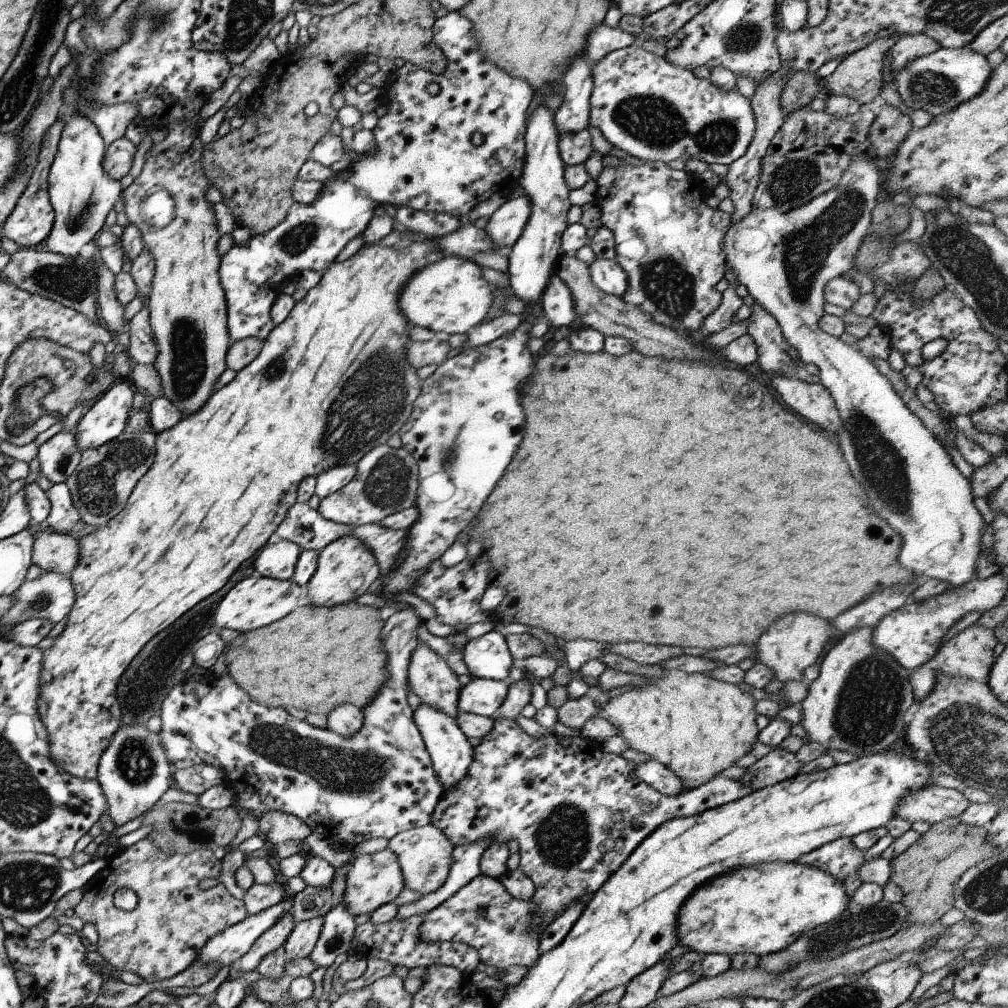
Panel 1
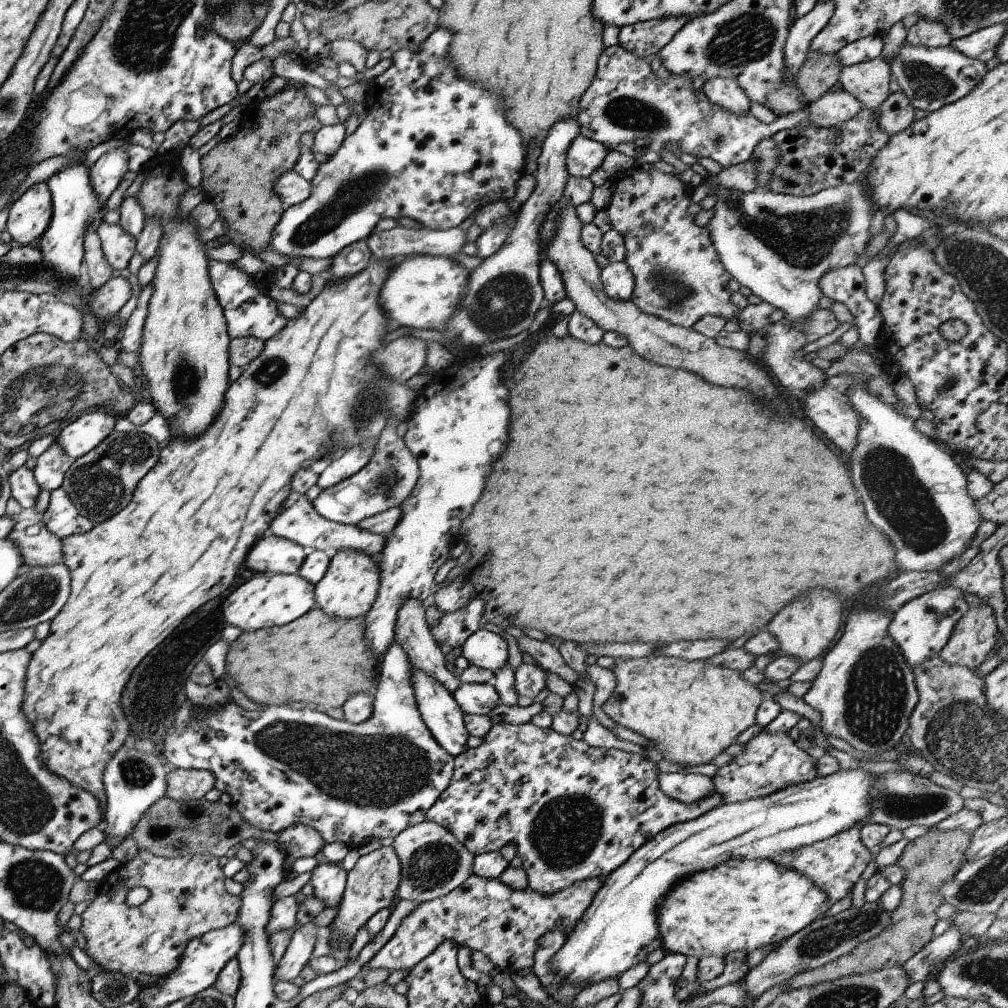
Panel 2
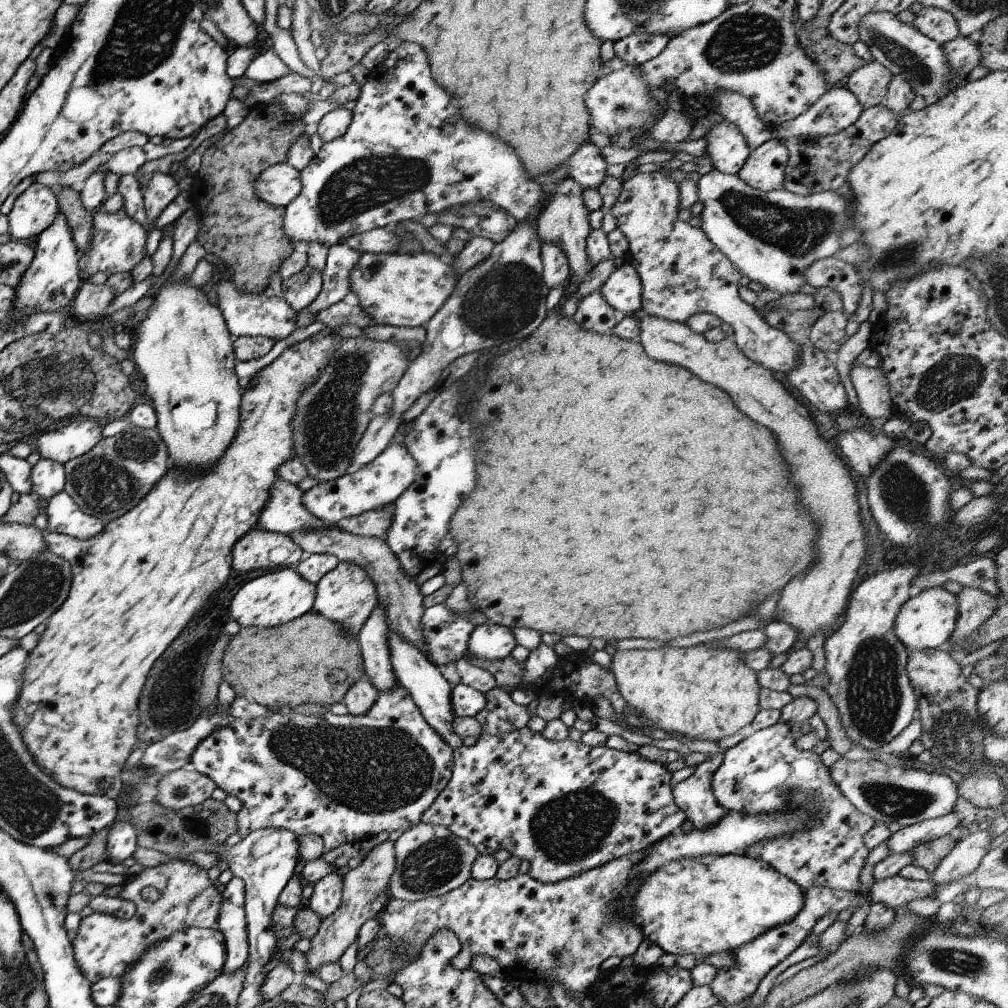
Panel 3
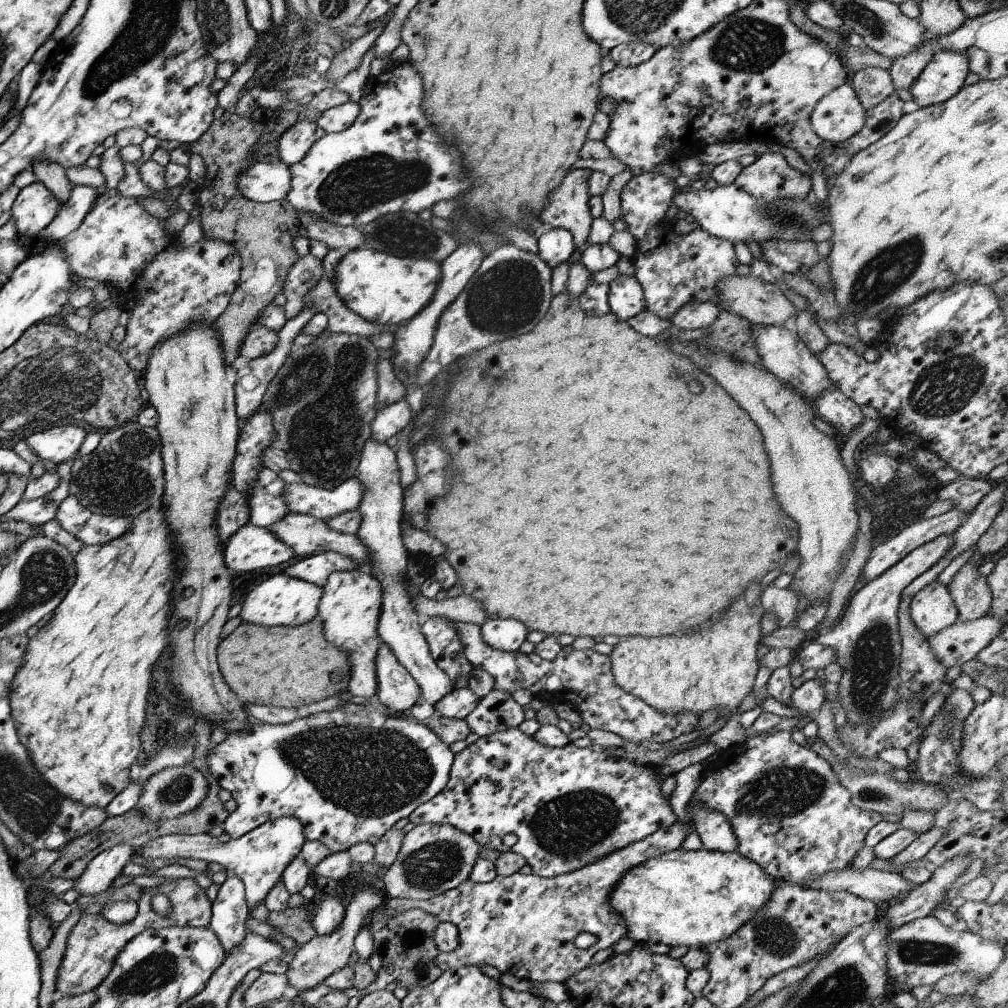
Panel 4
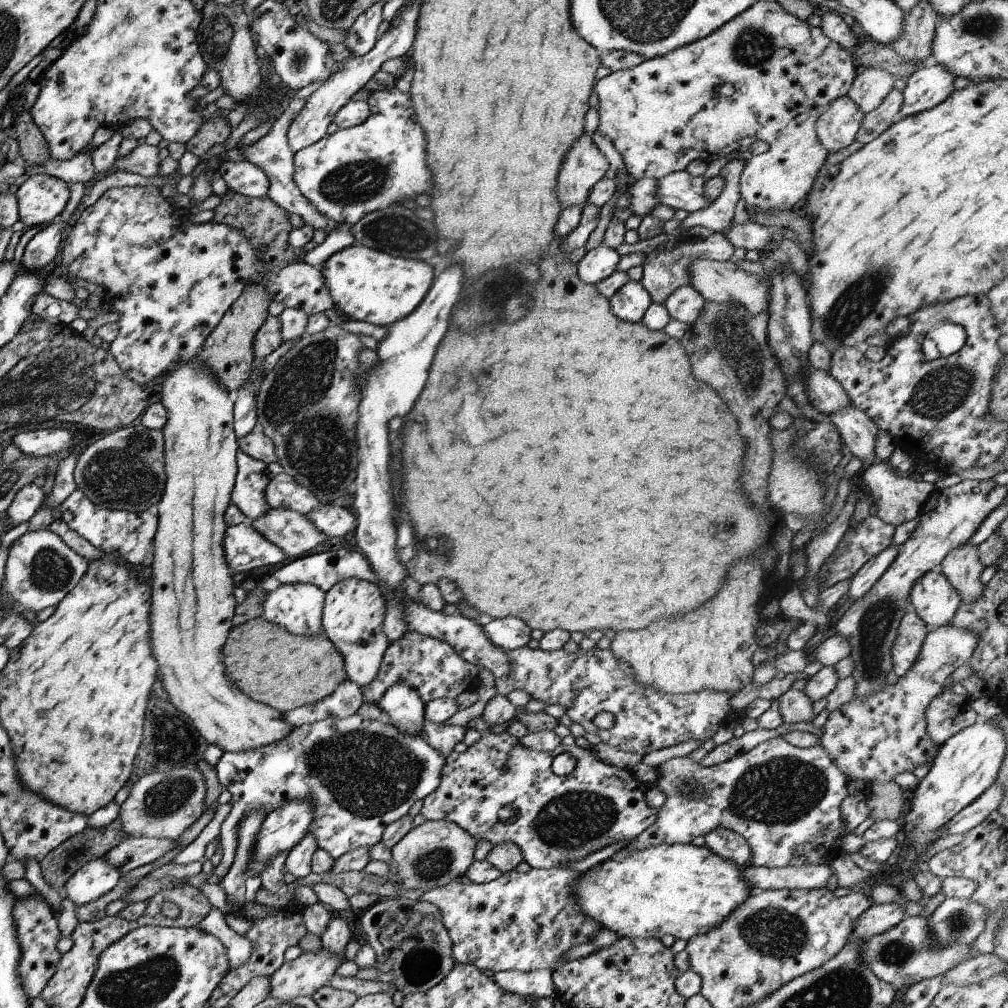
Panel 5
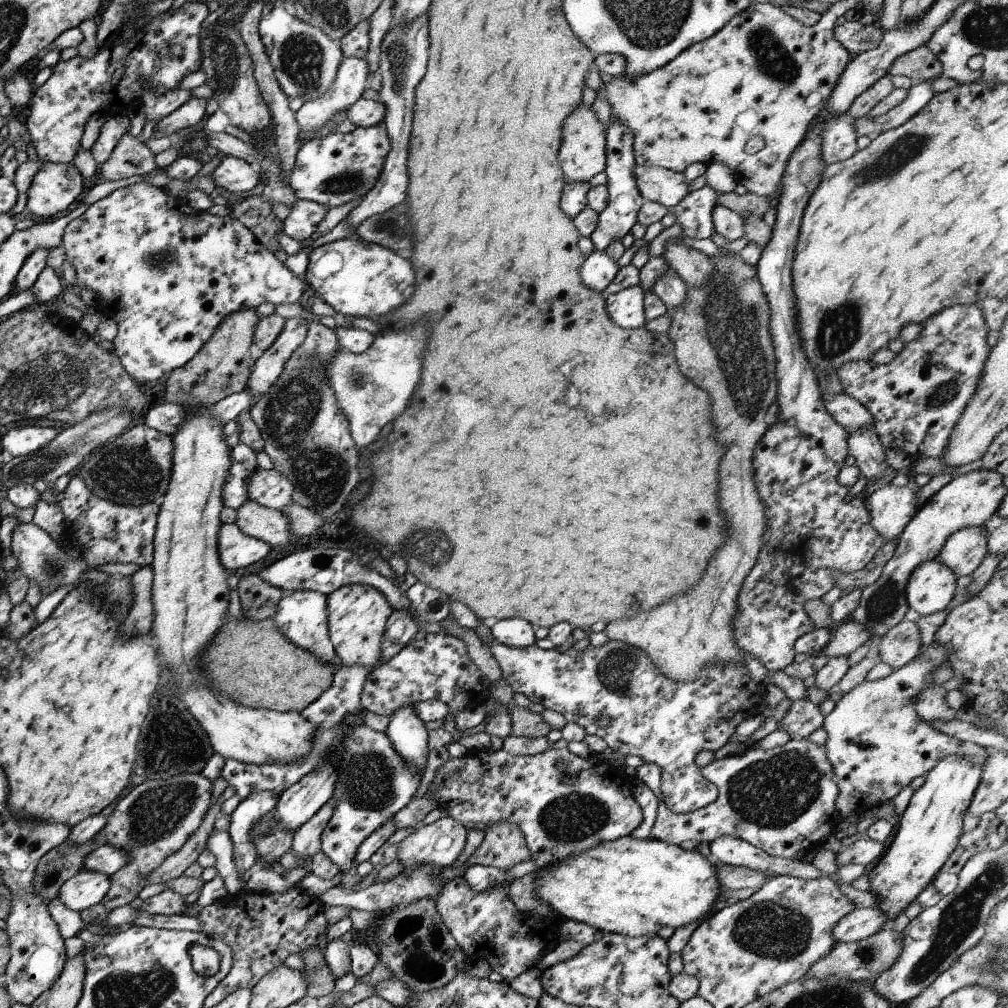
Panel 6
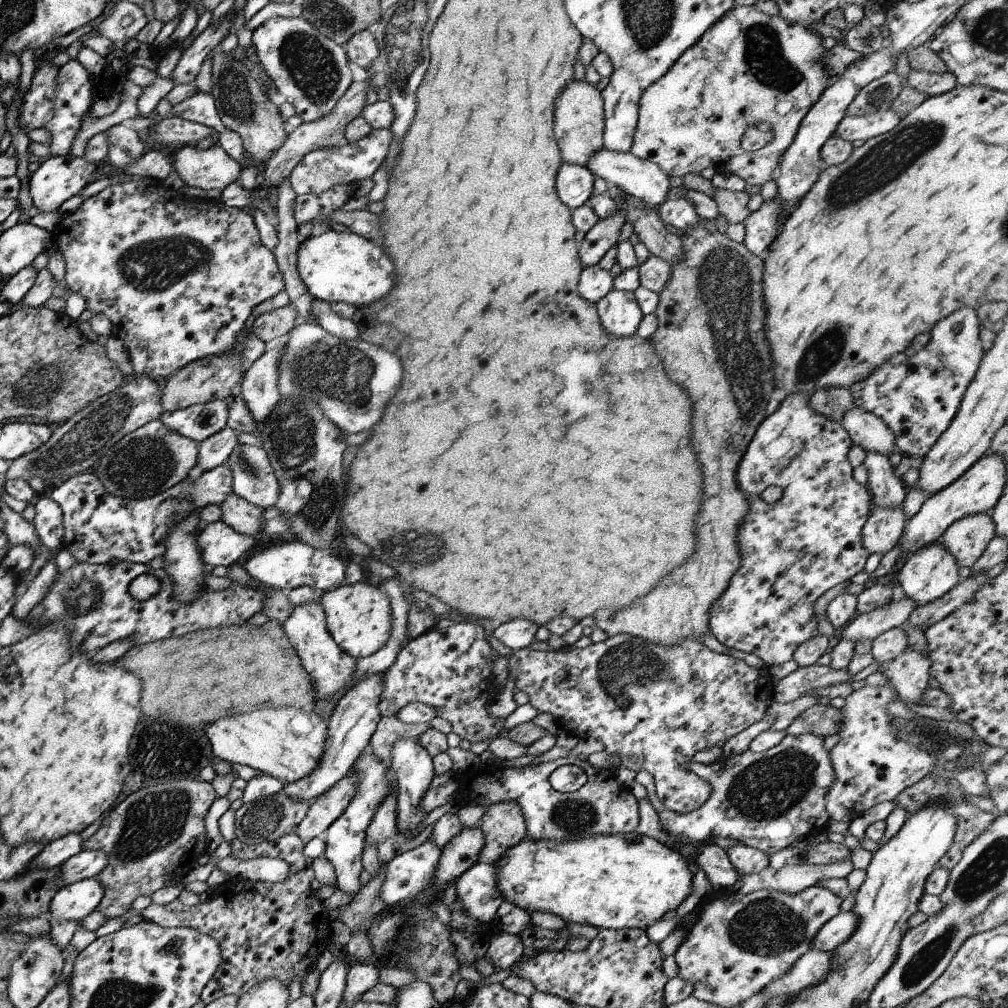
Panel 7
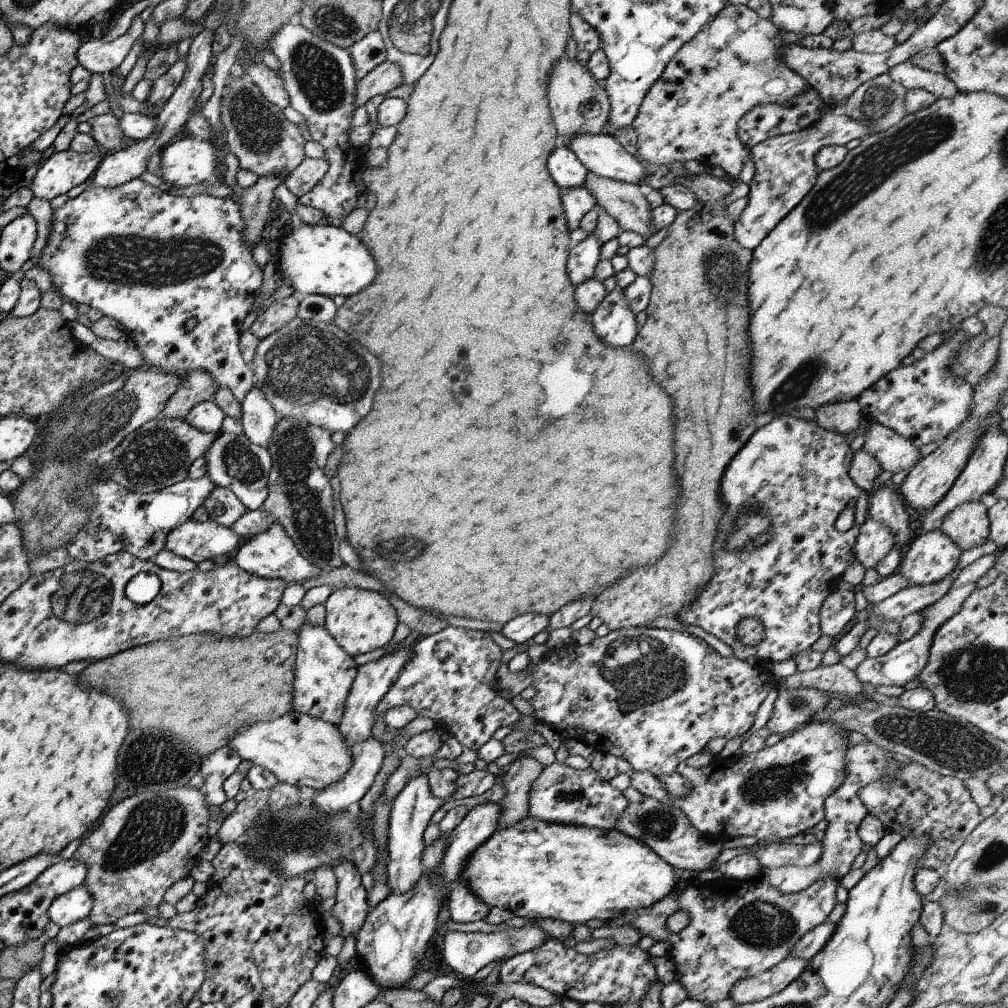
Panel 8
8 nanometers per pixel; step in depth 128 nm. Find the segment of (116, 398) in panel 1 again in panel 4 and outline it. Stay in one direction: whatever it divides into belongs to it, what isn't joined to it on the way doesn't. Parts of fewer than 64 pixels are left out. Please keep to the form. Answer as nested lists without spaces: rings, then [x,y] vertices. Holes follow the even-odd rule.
[[[67,424],[67,426],[55,426],[49,430],[35,432],[24,439],[27,448],[41,461],[50,461],[53,464],[61,464],[67,460],[74,460],[79,446],[83,444],[87,432],[82,426]]]

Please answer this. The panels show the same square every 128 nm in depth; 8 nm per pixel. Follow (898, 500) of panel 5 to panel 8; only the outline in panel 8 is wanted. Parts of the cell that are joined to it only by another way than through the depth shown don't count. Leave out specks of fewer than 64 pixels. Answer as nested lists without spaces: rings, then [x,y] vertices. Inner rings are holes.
[[[866,518],[854,542],[854,558],[863,568],[874,568],[893,546],[891,533],[884,526]]]

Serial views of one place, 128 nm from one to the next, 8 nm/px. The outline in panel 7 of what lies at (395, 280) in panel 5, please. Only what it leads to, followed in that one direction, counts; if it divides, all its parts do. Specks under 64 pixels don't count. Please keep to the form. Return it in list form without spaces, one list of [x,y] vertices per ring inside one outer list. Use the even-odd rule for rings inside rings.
[[[331,228],[319,236],[309,235],[298,244],[296,250],[296,269],[300,281],[305,285],[307,292],[313,299],[331,302],[345,302],[352,304],[357,310],[365,306],[392,289],[394,283],[393,266],[389,257],[385,256],[378,242],[370,241],[356,235],[353,231],[333,231]]]

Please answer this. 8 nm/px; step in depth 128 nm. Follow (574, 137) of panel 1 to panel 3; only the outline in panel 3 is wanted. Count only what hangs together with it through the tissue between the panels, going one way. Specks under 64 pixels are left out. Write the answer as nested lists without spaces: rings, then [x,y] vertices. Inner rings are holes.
[[[589,140],[581,142],[564,164],[567,166],[567,178],[575,180],[582,188],[595,189],[606,177],[606,163],[601,157],[601,150]]]

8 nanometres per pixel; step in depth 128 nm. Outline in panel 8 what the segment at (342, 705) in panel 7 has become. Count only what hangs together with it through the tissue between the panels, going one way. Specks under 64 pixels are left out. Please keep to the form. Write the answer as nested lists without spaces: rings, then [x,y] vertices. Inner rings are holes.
[[[401,645],[391,652],[380,656],[377,660],[370,660],[365,664],[356,665],[356,675],[351,683],[350,693],[344,702],[344,714],[335,725],[346,740],[349,750],[355,743],[371,737],[371,725],[373,724],[371,711],[375,710],[376,704],[381,700],[386,690],[389,690],[397,675],[399,675],[400,668],[408,661],[411,650],[411,646],[406,647]]]

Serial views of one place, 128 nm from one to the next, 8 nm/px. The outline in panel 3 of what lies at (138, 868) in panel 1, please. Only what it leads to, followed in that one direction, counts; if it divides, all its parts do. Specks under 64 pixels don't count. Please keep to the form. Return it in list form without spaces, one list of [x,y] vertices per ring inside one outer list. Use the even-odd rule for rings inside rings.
[[[173,859],[151,868],[143,868],[140,874],[135,874],[121,885],[116,896],[135,904],[135,914],[127,920],[120,920],[111,914],[92,912],[81,919],[72,950],[75,964],[81,970],[81,975],[94,984],[101,978],[121,977],[125,970],[141,958],[141,954],[153,942],[167,938],[173,932],[188,928],[216,929],[219,906],[221,906],[221,889],[217,883],[208,877],[207,869],[184,860]],[[151,886],[159,894],[155,902],[143,900],[139,893],[142,888]]]

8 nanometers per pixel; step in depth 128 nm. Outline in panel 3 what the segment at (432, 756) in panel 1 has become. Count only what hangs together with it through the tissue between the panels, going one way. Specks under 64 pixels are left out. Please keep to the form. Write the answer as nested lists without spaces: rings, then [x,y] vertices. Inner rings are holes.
[[[388,630],[387,641],[394,676],[397,680],[400,680],[401,686],[409,692],[409,698],[411,698],[415,706],[417,706],[425,723],[433,732],[437,733],[437,736],[439,736],[451,750],[462,746],[462,739],[451,730],[451,722],[453,722],[453,718],[455,718],[455,714],[453,714],[453,710],[451,710],[450,693],[452,686],[443,678],[442,669],[435,667],[413,644],[409,644],[409,642],[407,642],[405,638],[401,638],[397,632]]]

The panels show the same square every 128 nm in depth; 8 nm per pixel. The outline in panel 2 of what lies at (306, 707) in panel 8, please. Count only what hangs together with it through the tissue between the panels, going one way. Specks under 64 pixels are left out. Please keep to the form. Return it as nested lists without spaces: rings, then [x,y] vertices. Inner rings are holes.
[[[265,574],[253,576],[243,582],[225,600],[221,606],[223,620],[242,632],[254,632],[263,628],[282,626],[299,618],[307,610],[315,609],[313,584],[305,582],[297,574]]]

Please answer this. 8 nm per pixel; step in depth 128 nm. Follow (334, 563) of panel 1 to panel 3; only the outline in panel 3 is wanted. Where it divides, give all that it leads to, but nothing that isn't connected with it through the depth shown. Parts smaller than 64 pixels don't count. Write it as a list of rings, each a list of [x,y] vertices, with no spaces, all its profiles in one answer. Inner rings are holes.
[[[338,561],[333,570],[329,570],[315,585],[315,599],[312,612],[327,618],[330,622],[337,622],[343,626],[349,638],[356,638],[357,632],[378,605],[377,592],[373,580],[367,572],[353,564],[353,562]]]

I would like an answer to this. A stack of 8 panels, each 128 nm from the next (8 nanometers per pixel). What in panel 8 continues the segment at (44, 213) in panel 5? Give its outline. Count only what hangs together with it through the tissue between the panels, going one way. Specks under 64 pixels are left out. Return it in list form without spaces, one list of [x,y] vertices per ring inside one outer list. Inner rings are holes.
[[[70,148],[58,152],[53,151],[48,158],[41,162],[31,184],[26,184],[26,186],[32,190],[33,197],[49,201],[54,196],[65,194],[73,186],[85,182],[93,174],[93,171],[98,167],[102,159],[97,148],[87,152],[75,152]]]

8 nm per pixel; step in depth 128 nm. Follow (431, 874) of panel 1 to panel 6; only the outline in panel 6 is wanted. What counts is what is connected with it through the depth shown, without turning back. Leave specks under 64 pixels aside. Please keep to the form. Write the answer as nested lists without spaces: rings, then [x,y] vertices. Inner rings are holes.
[[[450,817],[438,819],[436,822],[418,828],[413,833],[409,834],[397,845],[395,858],[403,866],[407,868],[415,868],[415,866],[429,866],[429,868],[447,868],[461,854],[465,845],[467,830]]]

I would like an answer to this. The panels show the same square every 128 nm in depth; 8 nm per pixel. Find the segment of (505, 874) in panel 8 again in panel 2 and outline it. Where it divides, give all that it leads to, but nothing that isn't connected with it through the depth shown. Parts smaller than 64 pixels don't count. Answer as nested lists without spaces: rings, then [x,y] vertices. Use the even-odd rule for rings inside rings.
[[[727,860],[715,868],[701,870],[689,878],[681,878],[661,898],[657,906],[657,930],[663,942],[662,949],[695,959],[707,956],[725,957],[730,952],[753,952],[763,946],[780,944],[817,920],[830,907],[827,894],[823,894],[803,874],[783,868],[769,860]]]

